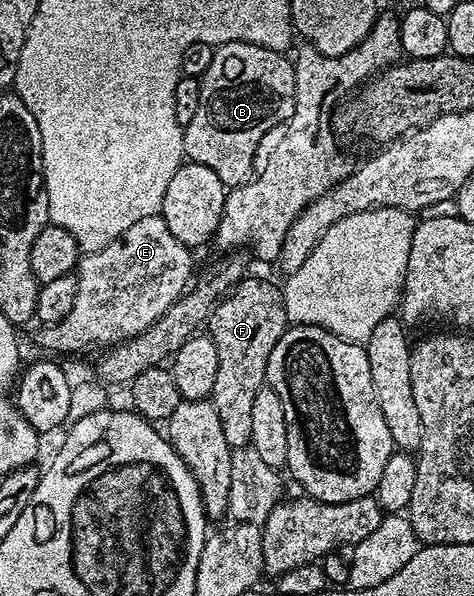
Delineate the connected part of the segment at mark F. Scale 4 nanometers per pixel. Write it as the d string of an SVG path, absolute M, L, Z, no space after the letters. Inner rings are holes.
M246 277L217 304L207 324L207 334L215 341L215 349L219 352L219 374L215 377L215 389L211 402L215 413L219 413L219 421L223 425L223 437L227 437L227 445L231 449L248 447L251 441L251 412L255 393L266 386L267 361L271 357L271 349L279 345L279 337L283 337L286 327L290 326L285 308L285 297L280 286L268 283L265 279Z

